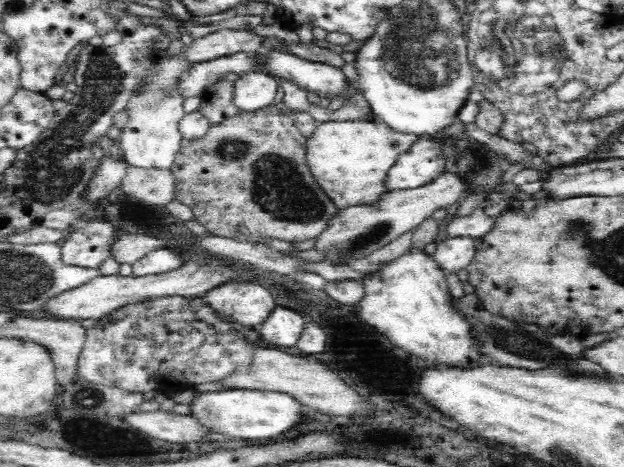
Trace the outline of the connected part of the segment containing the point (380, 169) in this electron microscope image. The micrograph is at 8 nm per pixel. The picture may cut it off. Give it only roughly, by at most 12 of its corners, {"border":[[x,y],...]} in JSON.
{"border":[[381,121],[319,124],[314,178],[340,210],[392,191],[418,140]]}

